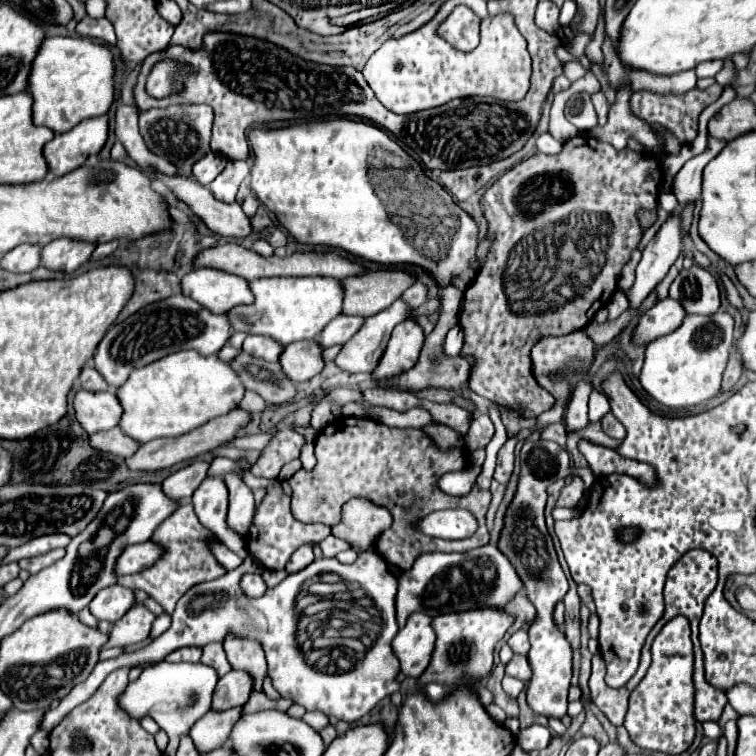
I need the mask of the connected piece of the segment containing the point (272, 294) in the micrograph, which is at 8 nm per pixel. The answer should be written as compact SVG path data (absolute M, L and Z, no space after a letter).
M263 277L249 281L255 301L237 305L225 317L235 333L269 335L283 347L301 339L317 339L321 329L341 313L343 289L333 277Z

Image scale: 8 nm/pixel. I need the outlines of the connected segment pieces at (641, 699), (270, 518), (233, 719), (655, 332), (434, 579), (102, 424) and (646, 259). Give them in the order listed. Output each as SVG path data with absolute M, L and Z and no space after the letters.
M676 616L665 624L651 645L651 667L629 697L625 729L631 739L645 747L665 753L683 753L695 737L691 705L691 629L688 619Z
M277 483L273 487L269 487L265 501L259 505L259 521L253 521L253 525L249 529L247 547L249 547L251 557L259 559L267 569L283 569L297 547L301 547L305 543L319 543L329 533L331 533L331 529L327 525L321 525L321 523L305 525L305 523L297 521L291 513L289 497L283 493L281 483Z
M241 707L227 709L221 713L217 713L217 711L205 713L189 731L189 735L195 743L195 749L199 753L209 753L213 749L223 747L239 717L241 717Z
M661 299L657 301L647 313L641 315L637 327L633 329L633 345L649 345L653 339L675 331L685 317L681 303L675 299Z
M487 543L467 553L425 553L419 555L409 571L399 577L397 591L397 623L405 627L411 613L421 611L437 617L443 613L459 613L477 607L505 607L523 587L513 565L495 543Z
M77 391L75 401L75 419L85 427L85 431L91 435L95 431L113 429L119 423L121 417L121 405L113 391Z
M677 207L671 213L671 219L661 225L655 239L643 249L641 261L637 265L635 283L631 289L625 291L629 299L629 307L639 307L649 291L665 277L669 267L679 257L683 243L681 243L681 229L679 229L679 211Z

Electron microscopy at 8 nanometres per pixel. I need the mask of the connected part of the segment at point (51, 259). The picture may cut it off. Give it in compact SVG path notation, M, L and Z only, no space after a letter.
M55 239L53 243L47 243L41 249L41 265L49 271L63 271L73 273L77 267L81 267L91 251L95 249L93 243L77 243L71 239Z

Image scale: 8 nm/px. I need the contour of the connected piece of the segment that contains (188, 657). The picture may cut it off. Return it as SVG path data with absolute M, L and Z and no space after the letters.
M187 647L187 649L177 649L177 651L173 651L170 653L165 660L166 661L189 661L189 663L197 663L199 661L199 657L201 657L201 649L197 647Z

